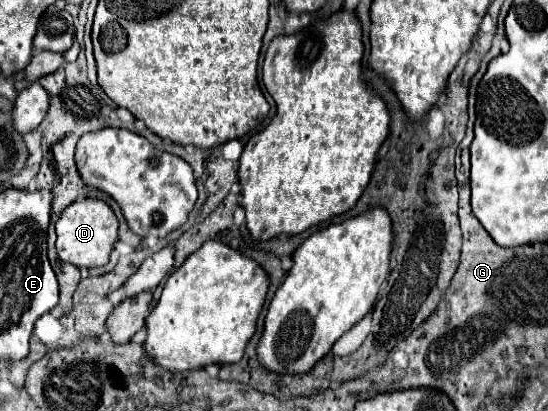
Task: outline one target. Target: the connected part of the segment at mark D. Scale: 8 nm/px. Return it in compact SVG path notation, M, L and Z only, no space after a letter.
M81 199L71 203L55 223L57 255L61 261L75 267L101 267L109 261L113 243L117 241L117 217L113 209L101 199Z

